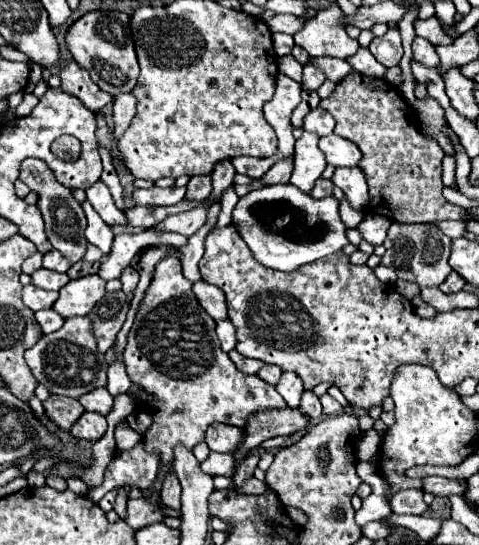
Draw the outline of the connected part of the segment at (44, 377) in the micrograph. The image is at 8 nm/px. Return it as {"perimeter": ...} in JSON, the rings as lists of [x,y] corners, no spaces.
{"perimeter":[[[71,317],[59,331],[43,335],[25,351],[25,361],[31,367],[35,379],[55,395],[79,399],[85,393],[107,387],[107,361],[97,349],[89,317]]]}

